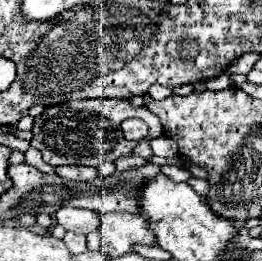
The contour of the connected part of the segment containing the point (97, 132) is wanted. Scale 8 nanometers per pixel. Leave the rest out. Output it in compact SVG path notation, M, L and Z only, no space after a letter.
M91 98L79 100L65 106L49 106L41 116L35 118L31 146L43 154L43 160L51 166L61 164L81 164L99 168L107 160L117 160L119 156L129 154L135 148L135 142L125 140L121 132L121 122L125 118L139 116L149 124L149 138L159 138L163 126L159 118L151 114L145 106L135 108L129 100L111 100L111 98Z

